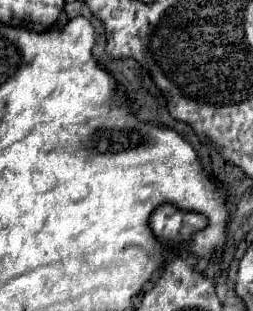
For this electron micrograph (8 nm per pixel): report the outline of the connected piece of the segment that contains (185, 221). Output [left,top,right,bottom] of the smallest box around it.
[150,205,208,243]

